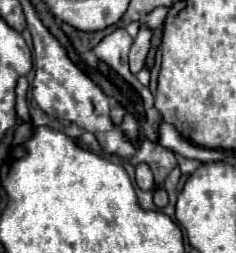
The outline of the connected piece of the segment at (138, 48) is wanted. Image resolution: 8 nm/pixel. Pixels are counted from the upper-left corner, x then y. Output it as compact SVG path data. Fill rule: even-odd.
M142 23L140 27L140 33L138 37L134 39L134 45L130 49L130 71L136 75L142 67L144 67L144 59L146 59L146 53L150 49L150 37L152 37L152 31L146 29L146 25Z

